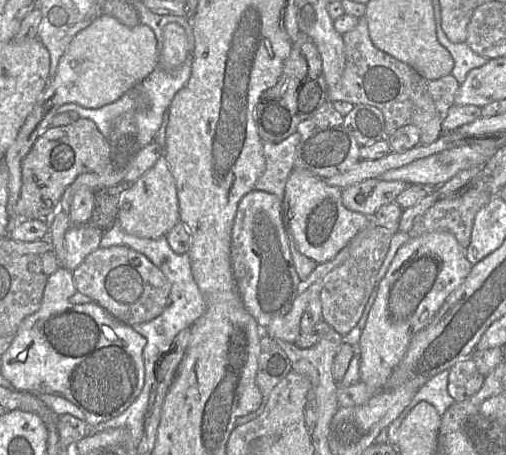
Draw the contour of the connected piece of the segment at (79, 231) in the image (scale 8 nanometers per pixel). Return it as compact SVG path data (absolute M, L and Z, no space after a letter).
M90 223L71 225L65 233L66 257L63 267L73 271L92 252L100 248L103 231Z

